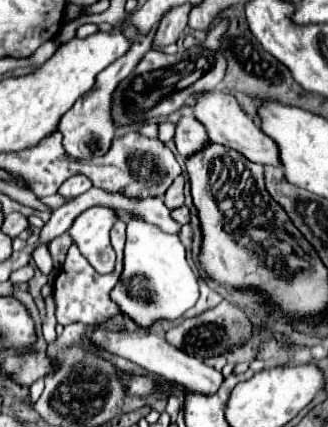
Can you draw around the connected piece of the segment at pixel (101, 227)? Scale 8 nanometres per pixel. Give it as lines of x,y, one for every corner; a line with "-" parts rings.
95,206
79,214
67,230
73,244
99,274
109,274
115,268
115,250
109,244
109,230
115,220
117,218
111,208

